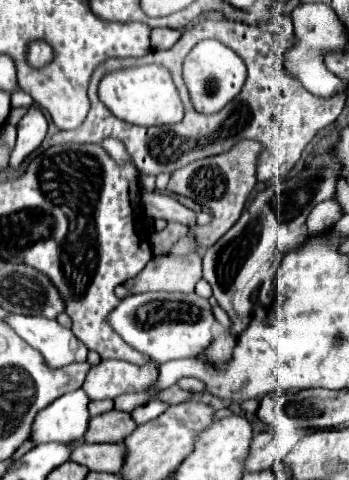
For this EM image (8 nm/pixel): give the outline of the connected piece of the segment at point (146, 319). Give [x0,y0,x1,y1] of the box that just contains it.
[108,292,216,364]

